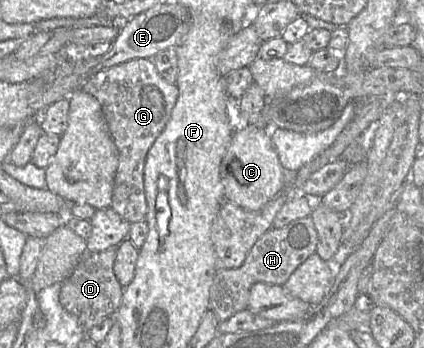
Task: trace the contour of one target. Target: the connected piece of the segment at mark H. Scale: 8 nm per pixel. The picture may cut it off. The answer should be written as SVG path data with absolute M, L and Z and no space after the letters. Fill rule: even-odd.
M310 216L297 219L282 228L271 228L257 240L239 268L217 271L210 289L210 310L215 313L219 323L229 319L237 312L246 310L249 303L250 289L254 284L262 282L284 286L299 265L316 253L316 248L317 231Z

